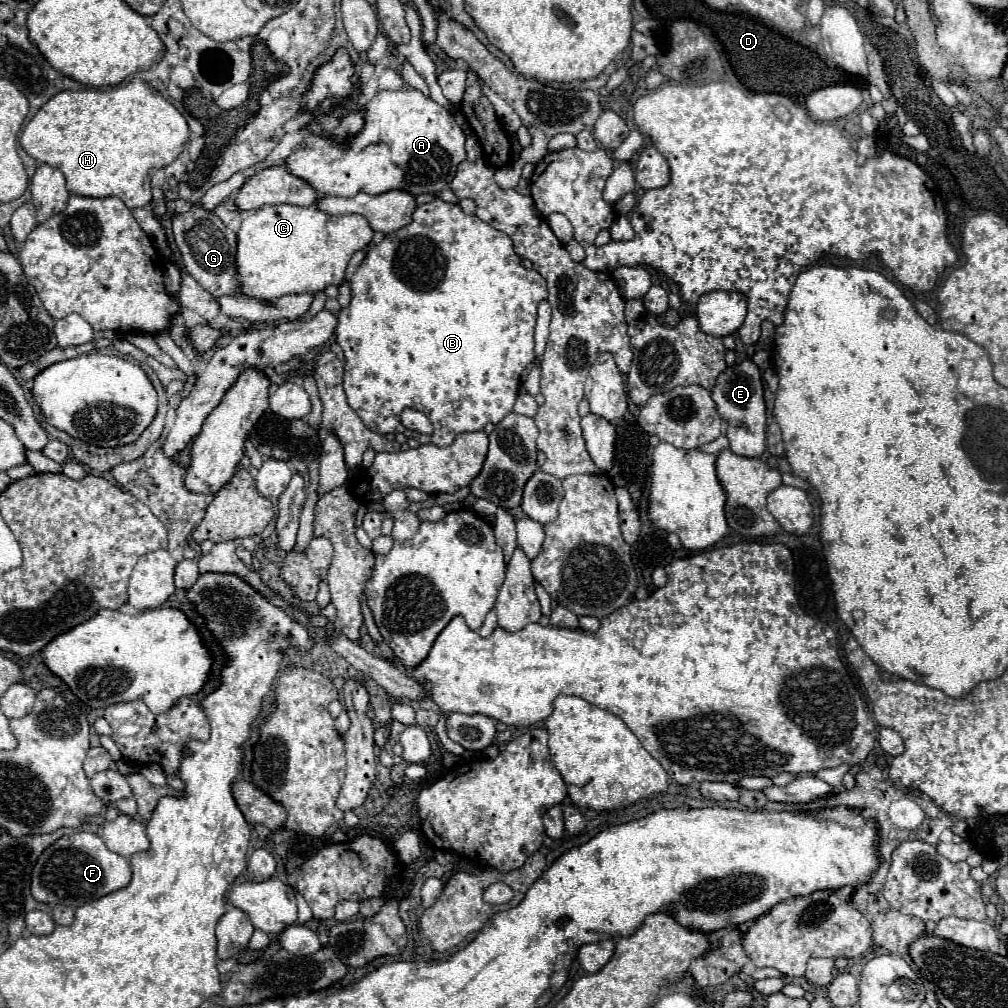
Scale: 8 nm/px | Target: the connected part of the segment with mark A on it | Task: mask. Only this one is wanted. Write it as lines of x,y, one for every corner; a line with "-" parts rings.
414,88
394,92
378,92
362,106
364,128
348,136
342,144
330,134
340,126
340,118
332,118
308,134
306,142
284,160
286,170
308,182
316,192
350,198
358,192
384,194
404,190
408,194
440,194
450,188
456,168
466,160
464,132
450,112

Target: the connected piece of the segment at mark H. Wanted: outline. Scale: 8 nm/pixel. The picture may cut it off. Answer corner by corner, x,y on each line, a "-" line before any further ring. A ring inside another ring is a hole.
134,78
114,88
58,92
26,124
20,146
38,162
58,168
72,194
118,196
134,210
152,202
152,174
178,158
188,136
184,116
156,88

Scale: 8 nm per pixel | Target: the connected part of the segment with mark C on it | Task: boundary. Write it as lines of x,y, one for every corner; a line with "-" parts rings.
266,206
244,216
238,230
236,248
236,290
242,298
254,298
264,302
276,302
284,294
320,292
330,284
340,284
344,280
344,270
354,252
364,250
372,240
372,228
364,216
330,216
320,212
316,206

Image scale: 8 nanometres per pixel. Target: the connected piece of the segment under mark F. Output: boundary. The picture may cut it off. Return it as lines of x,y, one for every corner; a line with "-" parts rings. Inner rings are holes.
76,832
72,836
58,838
36,860
32,870
32,896
38,902
66,904
70,908
78,908
128,886
130,880
132,870
128,858
110,852
98,834

